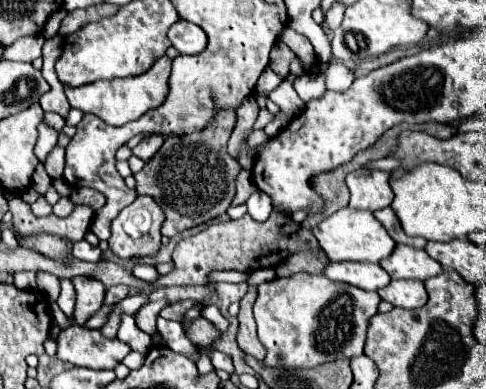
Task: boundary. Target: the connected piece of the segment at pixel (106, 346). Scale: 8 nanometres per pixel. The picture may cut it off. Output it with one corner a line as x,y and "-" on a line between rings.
69,326
57,336
57,356
73,366
93,370
113,370
131,348
117,338
105,338
99,330
85,326

